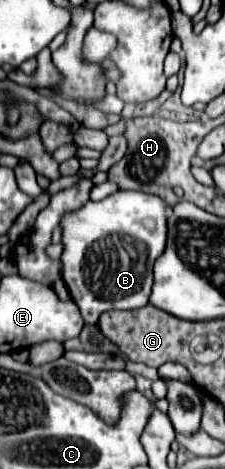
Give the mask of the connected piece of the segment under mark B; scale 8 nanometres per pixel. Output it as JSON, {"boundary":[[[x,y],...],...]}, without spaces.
{"boundary":[[[116,191],[102,201],[88,201],[78,211],[62,219],[62,263],[66,263],[64,283],[78,305],[86,325],[96,325],[98,317],[110,309],[140,309],[148,305],[148,297],[154,281],[154,261],[164,253],[168,217],[166,203],[158,195],[146,195],[138,191]]]}

